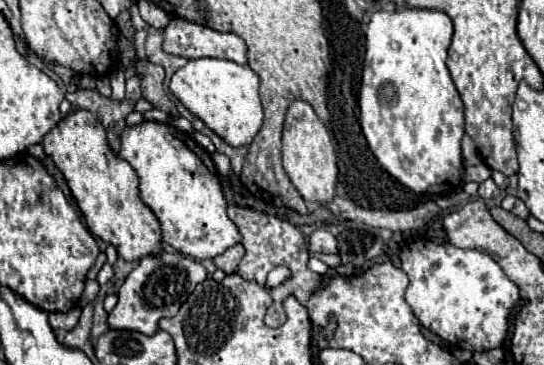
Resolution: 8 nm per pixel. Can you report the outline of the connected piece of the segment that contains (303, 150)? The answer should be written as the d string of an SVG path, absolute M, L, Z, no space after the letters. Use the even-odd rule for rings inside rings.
M293 100L291 106L287 108L285 114L285 124L283 124L283 168L297 188L297 192L307 200L307 202L319 202L327 204L333 198L333 188L338 181L337 160L335 160L335 150L329 138L329 132L325 124L317 118L313 112L311 104L305 100Z

